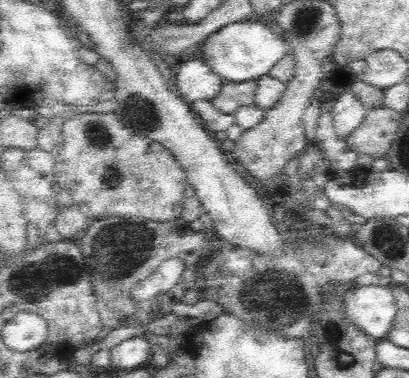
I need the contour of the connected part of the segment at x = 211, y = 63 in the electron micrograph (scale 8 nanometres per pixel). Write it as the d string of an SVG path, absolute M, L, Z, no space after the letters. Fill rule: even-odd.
M240 20L210 34L204 40L204 46L200 46L200 50L204 52L204 62L216 76L220 76L224 82L230 80L234 84L240 84L266 76L270 68L284 54L288 54L288 42L280 32L272 32L272 28L268 28L260 20Z

